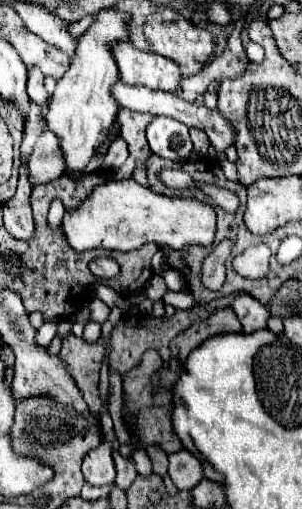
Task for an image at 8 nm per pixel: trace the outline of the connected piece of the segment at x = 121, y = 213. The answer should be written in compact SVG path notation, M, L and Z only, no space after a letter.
M120 179L120 181L106 181L88 195L86 201L78 203L74 209L66 209L60 229L64 237L68 239L68 245L76 251L86 251L86 249L108 249L108 251L134 251L142 247L144 243L156 243L160 247L170 247L170 249L186 249L190 245L202 245L208 247L214 243L214 233L216 233L216 213L212 211L210 205L204 205L196 199L186 199L186 197L166 197L166 195L156 195L148 187L138 185L134 179Z

